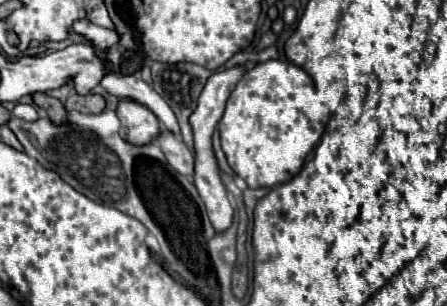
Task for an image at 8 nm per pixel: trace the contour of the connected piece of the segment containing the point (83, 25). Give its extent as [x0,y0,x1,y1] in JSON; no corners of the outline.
[74,20,118,58]

